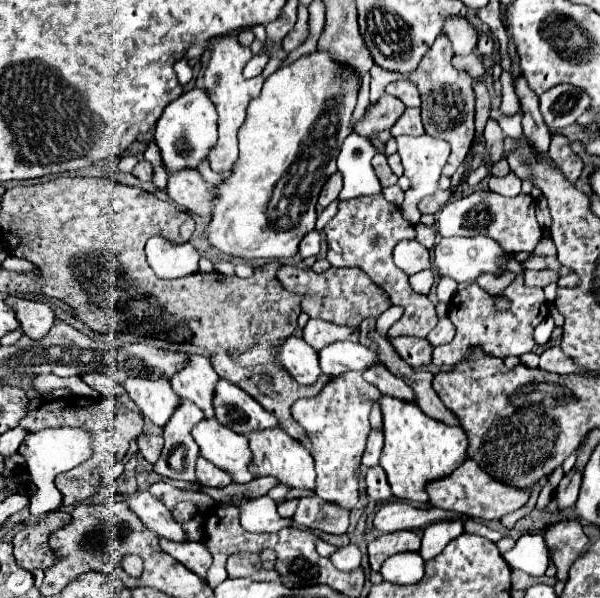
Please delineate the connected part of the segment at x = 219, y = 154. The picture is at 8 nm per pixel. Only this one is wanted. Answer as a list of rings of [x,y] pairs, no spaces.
[[[228,36],[228,38],[222,38],[220,42],[216,42],[210,48],[210,52],[204,54],[204,58],[202,58],[202,72],[196,78],[196,86],[200,86],[200,90],[204,90],[210,96],[210,100],[214,102],[218,116],[220,116],[220,120],[218,120],[218,144],[214,148],[214,172],[232,172],[232,168],[238,160],[236,134],[246,120],[248,102],[260,94],[265,81],[261,75],[252,79],[246,79],[242,76],[242,70],[252,56],[254,54],[250,52],[250,48],[244,48],[238,44],[236,36]]]

